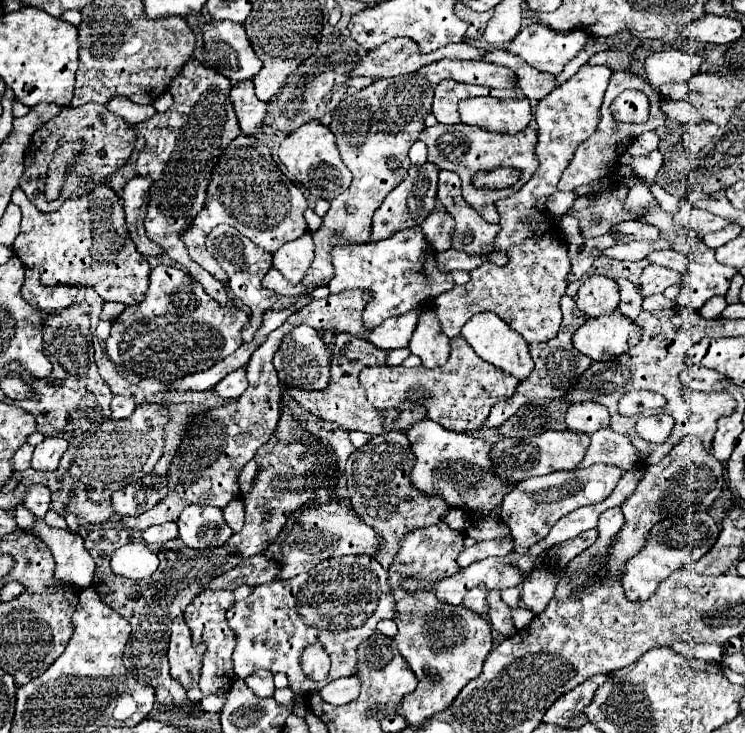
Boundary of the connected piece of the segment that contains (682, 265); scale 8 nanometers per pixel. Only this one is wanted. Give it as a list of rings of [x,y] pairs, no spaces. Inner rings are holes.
[[[675,250],[655,252],[655,262],[675,270],[681,278],[685,278],[689,274],[689,258],[685,258],[685,254],[681,254],[681,252],[675,252]]]

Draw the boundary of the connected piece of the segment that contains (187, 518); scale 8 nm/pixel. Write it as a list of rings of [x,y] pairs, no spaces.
[[[201,504],[187,506],[181,512],[177,526],[179,526],[179,538],[189,548],[195,550],[223,546],[233,534],[227,522],[223,520],[221,508],[215,506],[201,506]]]

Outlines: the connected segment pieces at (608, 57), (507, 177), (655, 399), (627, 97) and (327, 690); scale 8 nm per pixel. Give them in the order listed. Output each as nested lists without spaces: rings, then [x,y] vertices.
[[[607,50],[607,52],[599,52],[599,54],[591,56],[589,64],[595,64],[595,62],[603,62],[611,70],[631,70],[627,54],[625,52],[617,52],[617,50]]]
[[[497,168],[497,170],[487,170],[479,172],[473,178],[475,188],[507,188],[513,186],[519,180],[521,172],[515,168]]]
[[[637,390],[637,392],[627,392],[619,400],[619,414],[621,416],[637,416],[639,412],[661,408],[665,404],[665,398],[657,392],[649,390]]]
[[[625,90],[625,92],[621,92],[613,100],[613,104],[609,106],[609,110],[611,110],[611,116],[617,122],[641,124],[641,122],[647,122],[647,116],[649,116],[649,100],[639,90]]]
[[[349,676],[349,678],[337,678],[329,682],[325,688],[317,690],[317,694],[321,696],[323,702],[341,706],[353,702],[359,696],[359,688],[361,688],[361,680],[357,676]]]

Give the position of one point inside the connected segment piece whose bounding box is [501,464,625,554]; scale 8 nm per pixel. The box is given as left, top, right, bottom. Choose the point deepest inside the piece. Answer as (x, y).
(531, 510)

